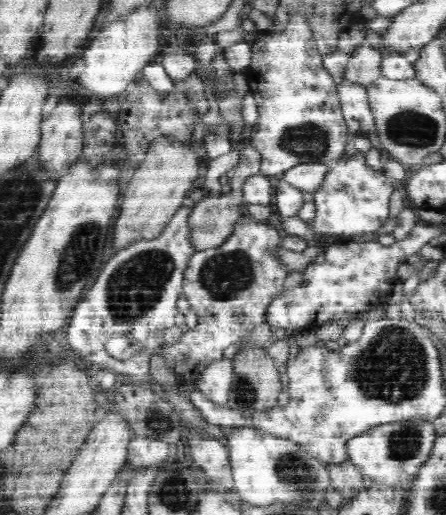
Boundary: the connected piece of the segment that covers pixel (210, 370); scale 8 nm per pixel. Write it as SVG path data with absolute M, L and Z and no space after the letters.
M221 358L210 363L195 381L197 388L209 401L219 406L227 406L234 378L233 369L233 360L229 358Z

